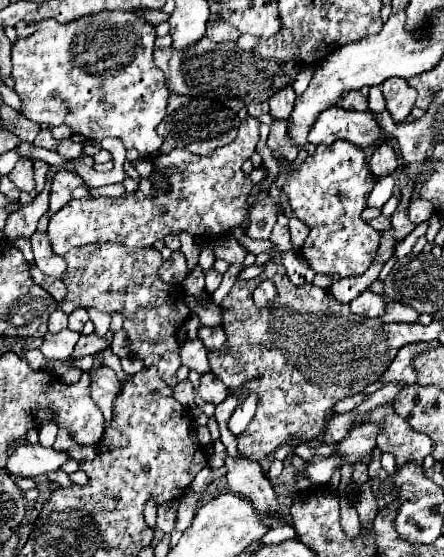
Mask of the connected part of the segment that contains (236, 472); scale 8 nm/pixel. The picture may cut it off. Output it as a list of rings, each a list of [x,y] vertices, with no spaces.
[[[226,457],[226,469],[226,479],[232,491],[250,499],[258,511],[266,511],[272,517],[282,517],[282,509],[278,505],[272,483],[264,477],[258,463],[244,457]]]

